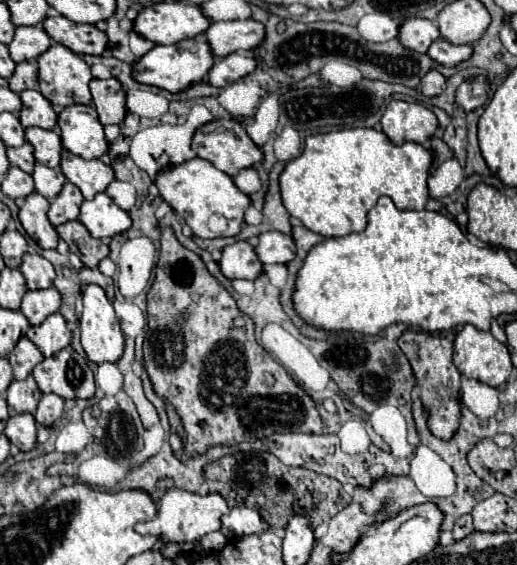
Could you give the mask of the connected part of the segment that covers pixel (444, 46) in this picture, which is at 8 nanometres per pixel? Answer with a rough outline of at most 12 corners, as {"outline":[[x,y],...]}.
{"outline":[[438,39],[428,55],[454,67],[472,57],[472,45],[452,45]]}

